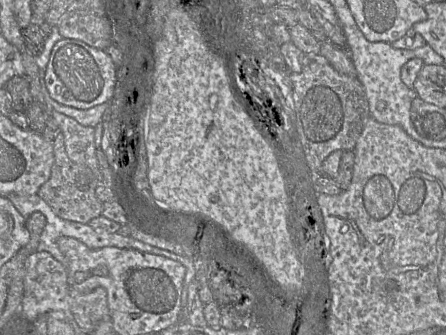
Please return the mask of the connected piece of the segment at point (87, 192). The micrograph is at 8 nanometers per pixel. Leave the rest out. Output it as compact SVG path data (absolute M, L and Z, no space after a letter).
M60 131L53 143L54 163L50 178L39 188L38 195L62 219L88 224L102 214L102 202L95 195L99 181L93 172L84 165L71 161L66 153L64 136Z

